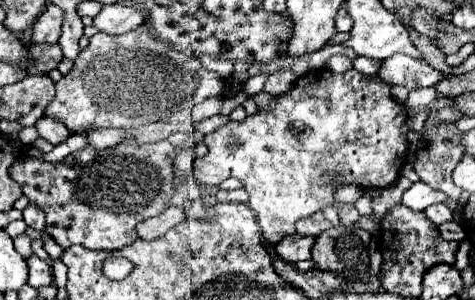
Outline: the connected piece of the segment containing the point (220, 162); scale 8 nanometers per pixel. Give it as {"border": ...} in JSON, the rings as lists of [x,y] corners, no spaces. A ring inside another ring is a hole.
{"border":[[[317,70],[317,72],[311,72],[307,76],[301,76],[295,82],[295,86],[289,92],[281,94],[279,98],[275,98],[275,102],[277,102],[277,108],[271,114],[257,112],[255,116],[247,116],[243,122],[227,122],[219,130],[207,134],[203,142],[207,144],[209,154],[205,158],[201,158],[201,160],[195,158],[195,162],[193,162],[195,180],[199,184],[219,186],[227,178],[237,178],[237,180],[243,182],[243,188],[249,192],[249,208],[255,212],[257,222],[261,226],[261,234],[263,234],[267,244],[277,244],[281,238],[295,234],[295,222],[297,220],[301,220],[305,216],[311,216],[311,214],[319,212],[319,210],[323,210],[325,206],[331,206],[335,202],[335,190],[339,190],[341,186],[353,184],[353,186],[359,186],[359,188],[387,188],[397,180],[399,170],[405,164],[405,156],[407,156],[407,140],[405,140],[405,136],[401,132],[401,126],[407,120],[407,110],[405,110],[403,104],[393,100],[393,96],[389,92],[389,84],[379,82],[373,76],[363,76],[357,70],[349,70],[345,74],[337,74],[337,72],[331,72],[331,70]]]}

